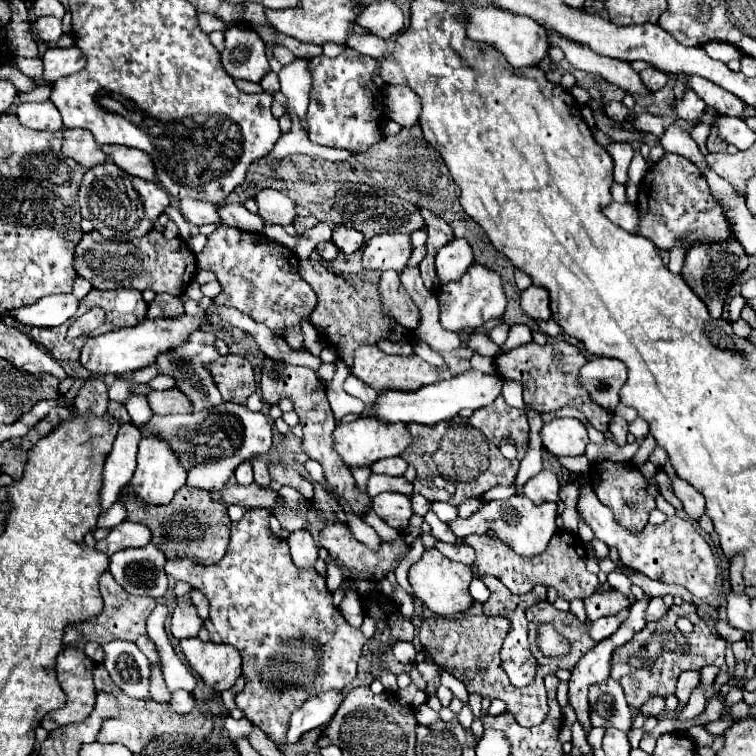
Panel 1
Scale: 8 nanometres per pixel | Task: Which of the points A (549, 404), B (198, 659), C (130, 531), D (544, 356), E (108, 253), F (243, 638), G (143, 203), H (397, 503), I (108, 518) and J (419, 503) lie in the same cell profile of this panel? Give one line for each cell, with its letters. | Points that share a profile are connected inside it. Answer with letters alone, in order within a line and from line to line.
A D
B
C
E
F
G
H
I
J

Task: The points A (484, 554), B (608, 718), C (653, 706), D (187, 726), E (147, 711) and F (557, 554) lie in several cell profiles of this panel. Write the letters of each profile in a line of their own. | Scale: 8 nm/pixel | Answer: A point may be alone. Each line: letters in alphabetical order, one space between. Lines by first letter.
A F
B
C
D E

